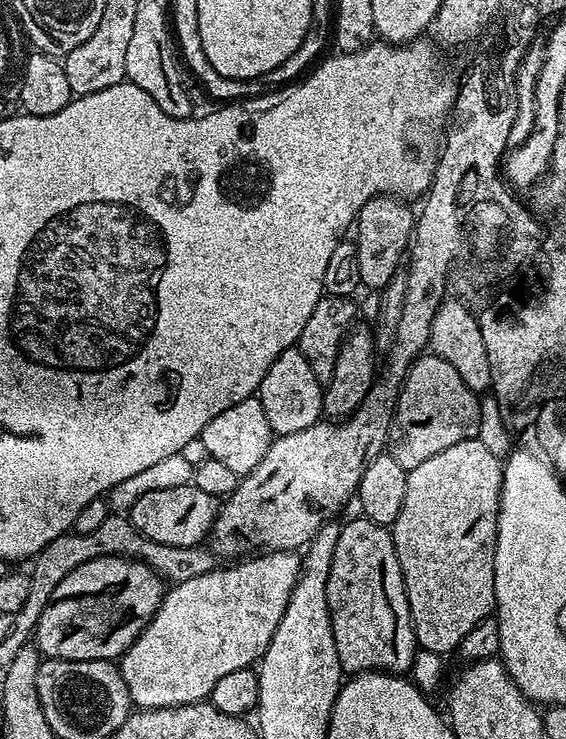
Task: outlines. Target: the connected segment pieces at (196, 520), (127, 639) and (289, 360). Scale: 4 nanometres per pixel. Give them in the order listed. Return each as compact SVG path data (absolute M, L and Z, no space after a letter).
M196 484L170 486L170 490L150 490L150 494L142 494L130 509L130 519L147 540L162 542L162 546L203 545L209 539L220 505L217 497L198 490Z
M127 556L94 558L66 574L66 578L54 586L52 598L36 623L35 647L39 648L41 657L50 660L115 661L124 655L125 650L139 638L140 631L152 621L165 591L165 581L143 560L130 560Z
M296 346L285 348L284 353L272 363L263 382L260 383L258 398L266 410L266 418L276 436L294 434L294 430L306 430L306 426L321 419L324 411L322 386L318 378L314 378L310 362L306 362L306 358Z

